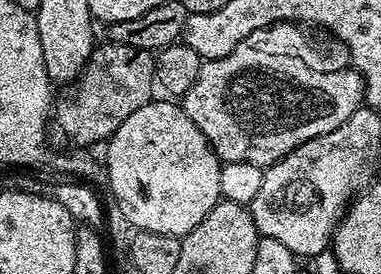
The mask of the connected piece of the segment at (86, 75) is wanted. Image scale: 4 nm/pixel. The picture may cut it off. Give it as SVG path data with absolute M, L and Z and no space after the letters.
M107 41L98 44L76 80L73 99L59 100L53 107L53 119L79 147L93 147L110 140L126 117L152 100L155 91L155 60L152 52L133 49Z

